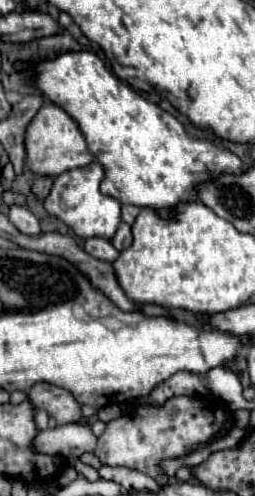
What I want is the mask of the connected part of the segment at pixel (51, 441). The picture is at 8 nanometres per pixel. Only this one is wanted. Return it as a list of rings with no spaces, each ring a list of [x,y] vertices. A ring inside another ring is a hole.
[[[65,424],[65,426],[55,426],[39,432],[33,438],[31,446],[35,452],[43,452],[51,456],[59,454],[73,460],[77,466],[77,472],[85,474],[87,480],[97,480],[99,474],[79,462],[83,452],[95,450],[95,442],[97,442],[97,436],[91,432],[89,424]]]

